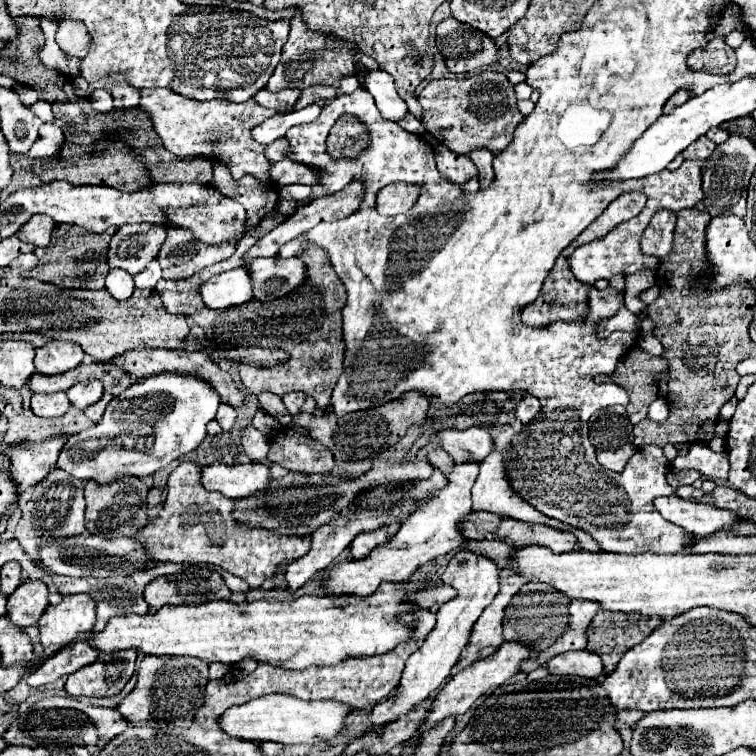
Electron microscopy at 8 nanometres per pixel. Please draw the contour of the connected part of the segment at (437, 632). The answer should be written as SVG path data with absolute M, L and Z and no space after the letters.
M459 550L451 558L451 562L443 574L443 584L453 586L457 590L457 596L439 608L435 628L425 638L423 646L409 656L405 670L403 670L401 684L397 688L397 694L375 704L373 710L369 712L371 730L383 728L385 724L391 724L391 720L397 720L397 718L409 714L419 702L423 702L431 692L435 692L445 682L451 668L457 664L461 650L469 642L473 624L477 622L481 612L491 604L491 600L499 592L499 568L495 562L491 562L485 556L477 556L477 554Z

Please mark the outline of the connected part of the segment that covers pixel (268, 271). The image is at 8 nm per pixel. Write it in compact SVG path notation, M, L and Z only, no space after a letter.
M257 258L247 266L253 280L255 300L271 302L295 290L307 276L307 268L299 258Z

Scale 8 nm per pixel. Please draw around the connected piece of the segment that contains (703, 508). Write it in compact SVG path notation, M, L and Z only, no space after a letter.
M679 496L657 498L655 508L665 520L685 528L693 536L709 536L721 530L723 526L729 526L739 520L729 510L721 510L711 504L697 504L697 502L681 500Z

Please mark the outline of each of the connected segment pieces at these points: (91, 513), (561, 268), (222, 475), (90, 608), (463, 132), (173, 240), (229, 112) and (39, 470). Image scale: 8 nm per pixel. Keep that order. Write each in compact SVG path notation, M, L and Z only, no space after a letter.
M125 476L105 486L89 480L85 486L85 500L87 500L85 526L87 530L91 534L103 534L107 538L131 536L139 532L147 524L147 492L149 492L147 484L135 476Z
M559 256L555 266L551 268L549 276L545 278L537 300L531 302L527 308L523 308L521 318L529 326L547 326L547 324L553 324L557 320L581 320L587 314L585 308L587 308L589 290L591 290L589 284L583 284L583 282L575 280L575 276L573 276L573 272L571 272L571 268L567 264L567 258Z
M213 462L201 466L201 484L207 490L221 492L227 498L247 498L269 484L269 468L263 464L225 464Z
M89 594L65 596L59 604L47 606L39 620L43 648L61 648L95 626L95 600Z
M483 72L479 76L471 76L465 80L433 80L421 90L417 100L423 108L421 122L425 130L433 138L439 138L455 154L469 154L475 148L487 148L493 154L497 154L505 148L505 144L511 142L515 126L523 120L523 114L517 110L517 98L513 92L513 84L507 80L503 72Z
M177 226L167 228L167 238L161 246L161 252L157 256L163 278L167 280L181 280L189 278L195 272L217 264L221 260L227 260L237 248L237 242L223 242L223 244L201 244L193 236L193 232Z
M153 88L153 90L141 90L141 108L149 112L155 132L159 134L163 146L177 154L177 156L207 156L211 160L219 160L229 164L234 180L239 180L245 174L253 174L259 180L269 180L269 160L265 158L263 150L265 146L253 142L249 138L251 128L255 124L261 124L263 120L275 116L275 110L267 110L263 106L257 106L253 100L235 104L229 100L209 100L199 102L185 98L181 94L175 94L169 88Z
M53 436L45 438L43 442L25 444L23 448L13 448L9 452L11 468L9 476L15 482L19 494L23 494L29 486L41 482L51 468L55 468L57 456L69 436Z

